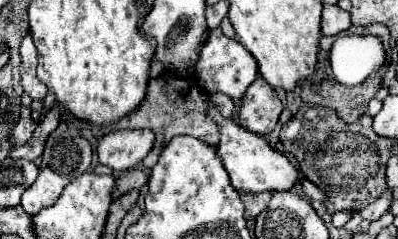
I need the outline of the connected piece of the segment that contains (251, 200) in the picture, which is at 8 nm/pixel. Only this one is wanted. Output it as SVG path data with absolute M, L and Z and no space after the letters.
M261 192L261 194L241 194L241 200L245 204L245 218L257 218L269 204L271 192Z

